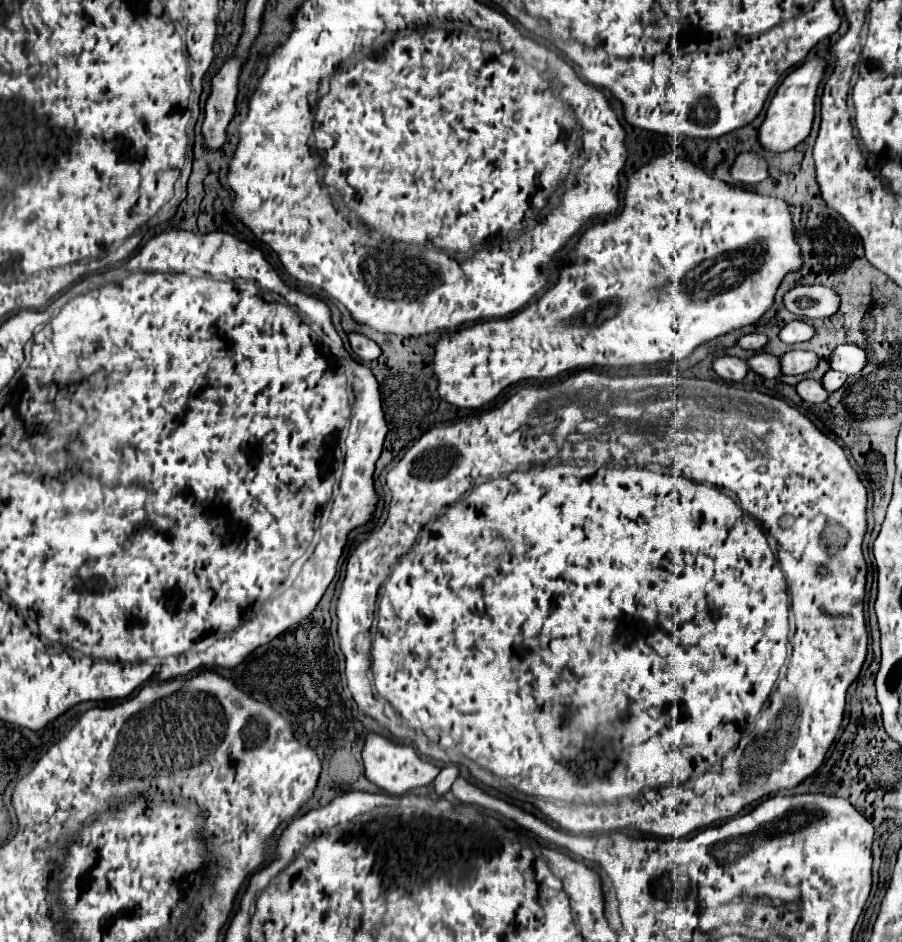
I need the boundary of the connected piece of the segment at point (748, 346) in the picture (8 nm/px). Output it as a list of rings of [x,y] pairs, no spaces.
[[[753,332],[753,334],[743,334],[739,340],[737,340],[737,346],[745,348],[745,350],[761,350],[763,346],[767,344],[767,336],[765,334],[759,334],[759,332]]]

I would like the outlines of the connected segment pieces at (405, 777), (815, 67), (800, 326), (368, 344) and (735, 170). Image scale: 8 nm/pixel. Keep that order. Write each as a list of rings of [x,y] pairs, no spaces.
[[[379,734],[367,736],[365,748],[363,748],[363,764],[365,764],[365,776],[373,784],[377,784],[381,790],[385,790],[387,794],[393,794],[393,796],[401,796],[401,794],[407,794],[409,790],[427,786],[439,774],[439,768],[421,760],[411,746],[395,744]]]
[[[809,60],[809,62],[801,64],[799,68],[791,70],[785,76],[785,80],[781,82],[775,96],[769,102],[763,124],[759,126],[759,142],[765,150],[769,150],[769,152],[787,152],[787,150],[795,148],[799,142],[803,142],[809,136],[813,116],[815,116],[817,86],[823,78],[823,70],[825,70],[823,60]]]
[[[793,320],[793,322],[787,322],[781,332],[779,332],[779,338],[785,342],[785,344],[797,344],[797,342],[807,342],[809,338],[813,336],[813,326],[803,322],[803,320]]]
[[[349,334],[349,344],[351,344],[351,350],[365,362],[377,360],[381,356],[381,348],[373,340],[369,340],[367,336]]]
[[[739,154],[731,166],[731,178],[741,186],[753,186],[767,178],[767,162],[761,154]]]

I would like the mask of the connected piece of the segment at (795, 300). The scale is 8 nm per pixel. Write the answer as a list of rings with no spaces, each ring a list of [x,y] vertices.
[[[795,286],[785,292],[783,304],[795,316],[819,320],[837,312],[839,298],[831,288],[825,286]]]

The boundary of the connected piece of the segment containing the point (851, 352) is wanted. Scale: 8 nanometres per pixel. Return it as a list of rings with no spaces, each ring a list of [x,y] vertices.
[[[841,344],[831,352],[829,364],[833,370],[853,376],[867,364],[867,354],[855,344]]]

